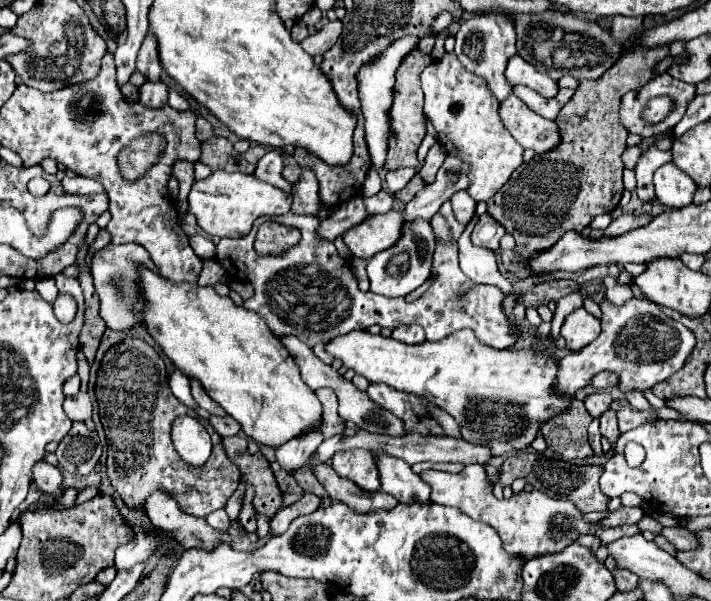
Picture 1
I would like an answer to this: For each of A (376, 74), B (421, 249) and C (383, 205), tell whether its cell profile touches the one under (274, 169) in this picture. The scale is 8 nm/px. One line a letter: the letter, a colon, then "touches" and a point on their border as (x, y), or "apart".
A: apart
B: apart
C: apart

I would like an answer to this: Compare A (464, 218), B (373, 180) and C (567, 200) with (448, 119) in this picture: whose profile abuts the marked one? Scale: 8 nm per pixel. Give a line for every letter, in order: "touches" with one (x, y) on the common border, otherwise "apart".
A: touches (471, 196)
B: apart
C: touches (503, 184)

